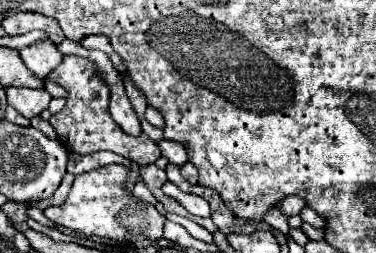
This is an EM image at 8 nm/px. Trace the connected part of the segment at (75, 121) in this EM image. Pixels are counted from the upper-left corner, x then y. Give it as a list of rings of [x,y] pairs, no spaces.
[[[65,56],[63,64],[59,68],[55,68],[55,72],[51,72],[49,78],[67,90],[65,108],[61,112],[53,114],[49,122],[55,128],[55,132],[59,134],[59,140],[69,150],[73,150],[77,154],[111,150],[111,152],[135,162],[137,166],[153,164],[161,156],[159,146],[153,140],[149,140],[145,134],[131,138],[119,128],[119,124],[115,124],[115,120],[109,114],[107,86],[103,84],[103,80],[99,80],[99,76],[95,76],[95,66],[89,60],[83,60],[79,56]]]

